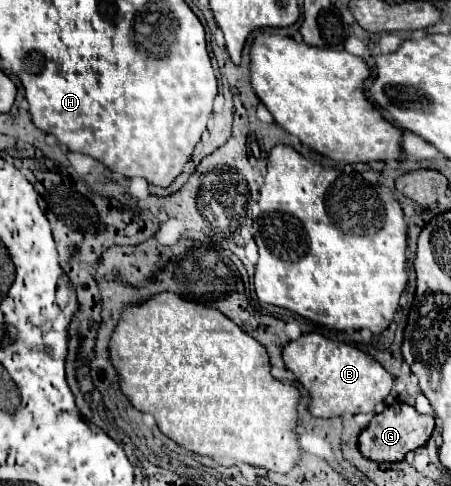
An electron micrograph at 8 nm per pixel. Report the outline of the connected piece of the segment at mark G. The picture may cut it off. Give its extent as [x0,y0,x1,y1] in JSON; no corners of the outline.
[358,402,434,462]

